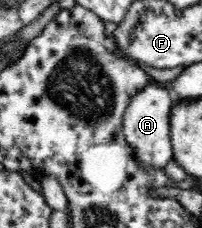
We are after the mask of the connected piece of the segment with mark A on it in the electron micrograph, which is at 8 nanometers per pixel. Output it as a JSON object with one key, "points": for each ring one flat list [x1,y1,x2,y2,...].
{"points":[[148,83,142,91,132,96,126,111,122,116,122,131,126,146,130,148,135,166,142,171,163,169,173,159,173,148,170,140,170,108,175,98,172,91,164,89,161,85]]}

